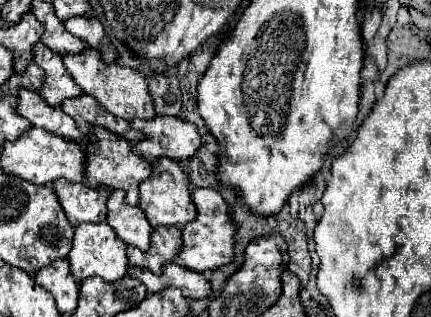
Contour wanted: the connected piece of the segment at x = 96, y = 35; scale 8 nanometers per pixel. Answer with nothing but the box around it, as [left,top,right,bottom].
[64,16,104,48]

